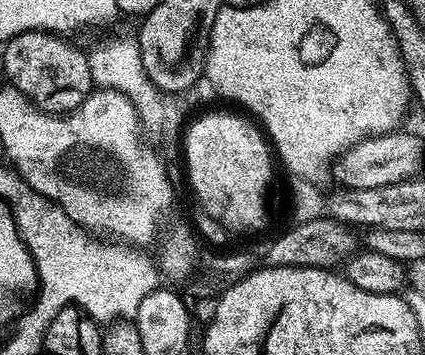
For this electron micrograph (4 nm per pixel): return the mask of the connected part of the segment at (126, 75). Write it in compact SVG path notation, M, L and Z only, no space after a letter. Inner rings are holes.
M122 28L96 43L87 51L87 63L93 85L101 89L120 90L135 104L140 116L141 127L149 134L162 134L168 138L177 136L183 131L188 114L194 100L193 95L179 93L170 94L158 89L149 80L142 68L141 52L135 42L135 35ZM185 120L185 122L184 122Z

